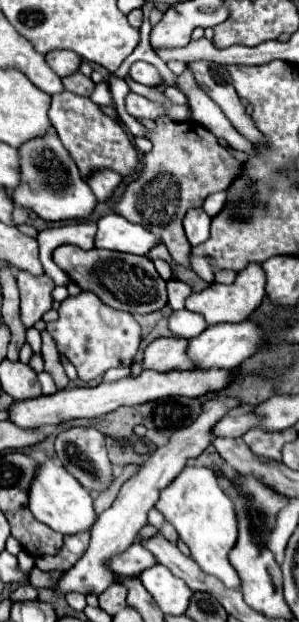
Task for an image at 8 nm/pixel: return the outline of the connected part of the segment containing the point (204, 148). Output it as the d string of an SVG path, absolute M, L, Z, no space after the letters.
M157 117L155 127L147 129L147 139L153 143L153 149L143 155L139 177L125 187L113 209L127 221L139 223L159 235L171 257L181 265L189 265L187 257L191 245L187 245L183 231L185 213L193 207L203 207L207 195L225 191L231 181L241 177L243 163L223 149L217 137L197 121L175 123L169 117Z

